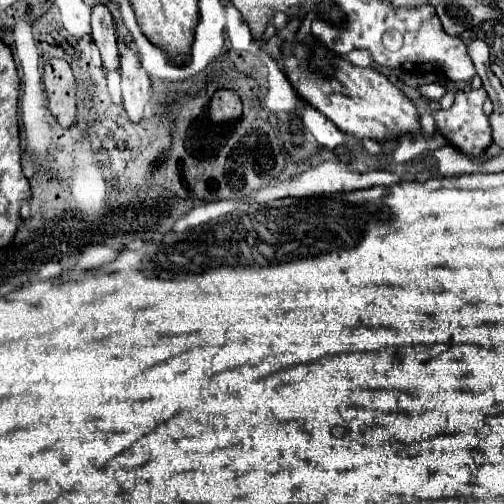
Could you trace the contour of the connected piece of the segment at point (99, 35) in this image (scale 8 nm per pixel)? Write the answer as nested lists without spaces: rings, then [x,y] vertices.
[[[98,4],[92,8],[92,40],[102,54],[102,66],[106,72],[118,72],[120,56],[118,56],[118,38],[114,30],[112,14],[106,6]]]

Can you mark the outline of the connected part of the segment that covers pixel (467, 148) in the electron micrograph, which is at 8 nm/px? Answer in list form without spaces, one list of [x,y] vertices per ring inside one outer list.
[[[470,90],[470,92],[458,92],[454,106],[450,110],[438,110],[434,112],[436,118],[436,128],[452,142],[452,146],[456,146],[460,152],[470,154],[470,156],[478,156],[482,154],[490,144],[492,144],[492,134],[490,134],[490,122],[488,116],[484,114],[484,104],[486,100],[486,90]]]

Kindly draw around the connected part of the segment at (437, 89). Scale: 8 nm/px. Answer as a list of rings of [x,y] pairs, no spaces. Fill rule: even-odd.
[[[424,84],[418,88],[418,92],[428,100],[440,100],[446,94],[446,88],[440,84]]]

